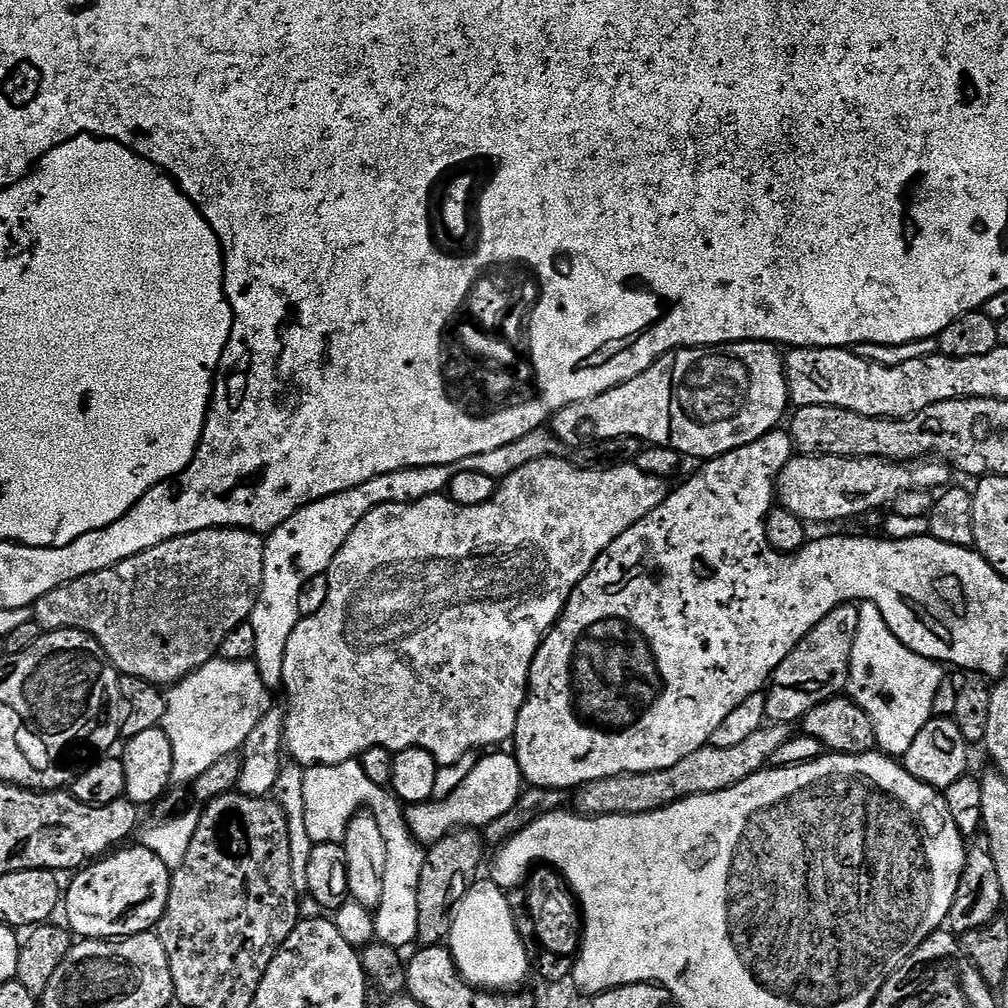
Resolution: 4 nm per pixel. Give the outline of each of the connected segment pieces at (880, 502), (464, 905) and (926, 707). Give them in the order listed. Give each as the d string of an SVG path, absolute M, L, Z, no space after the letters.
M793 455L792 459L780 469L776 477L775 495L779 507L790 510L798 519L805 522L817 520L820 524L828 524L831 520L848 520L851 516L864 518L868 513L884 510L899 498L904 491L922 491L931 493L934 488L944 490L949 487L948 479L954 476L953 469L947 463L928 458L923 462L893 462L882 460L878 456L805 456Z
M477 879L456 903L450 913L450 935L446 944L461 977L469 985L481 984L484 990L508 990L519 976L528 972L530 953L520 938L513 905L505 889L491 879Z
M864 602L859 605L858 630L848 659L848 688L851 699L867 714L873 724L873 734L879 751L892 758L903 758L910 746L914 746L914 738L922 734L922 726L934 719L934 698L945 683L943 671L945 672L945 669L935 660L922 658L904 645L890 630L890 626L886 626L882 610L878 610L876 604Z

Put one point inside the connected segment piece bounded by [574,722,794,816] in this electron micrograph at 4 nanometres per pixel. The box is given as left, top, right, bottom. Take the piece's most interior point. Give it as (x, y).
(709, 769)

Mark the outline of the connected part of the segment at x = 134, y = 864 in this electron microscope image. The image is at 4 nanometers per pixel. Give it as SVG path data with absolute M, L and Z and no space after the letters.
M121 847L97 859L91 866L79 869L73 875L76 877L66 884L62 896L62 916L64 912L63 923L73 937L111 940L150 932L159 925L168 905L173 873L150 849L128 847Z

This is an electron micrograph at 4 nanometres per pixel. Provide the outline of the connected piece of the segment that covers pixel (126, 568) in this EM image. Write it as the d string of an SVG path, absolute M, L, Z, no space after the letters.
M207 528L198 530L194 534L180 535L178 538L170 538L150 550L142 550L142 554L134 554L122 562L118 562L115 568L98 570L94 574L86 574L82 578L68 580L62 586L50 590L42 598L38 598L34 605L34 624L44 632L53 632L63 628L76 628L80 632L87 632L97 645L102 649L107 663L117 668L116 672L129 676L136 676L140 680L146 680L155 686L171 686L178 680L189 676L194 670L198 670L206 662L210 662L219 652L220 643L252 615L252 608L258 603L256 591L261 591L264 582L264 553L266 544L257 533L246 528Z

